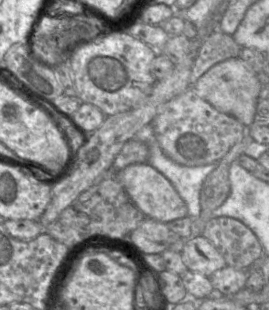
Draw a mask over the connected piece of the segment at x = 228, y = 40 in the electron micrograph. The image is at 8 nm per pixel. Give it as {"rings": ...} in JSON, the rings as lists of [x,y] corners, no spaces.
{"rings":[[[220,30],[210,32],[200,42],[200,48],[191,69],[190,87],[215,64],[230,58],[239,58],[241,51],[232,35]]]}

